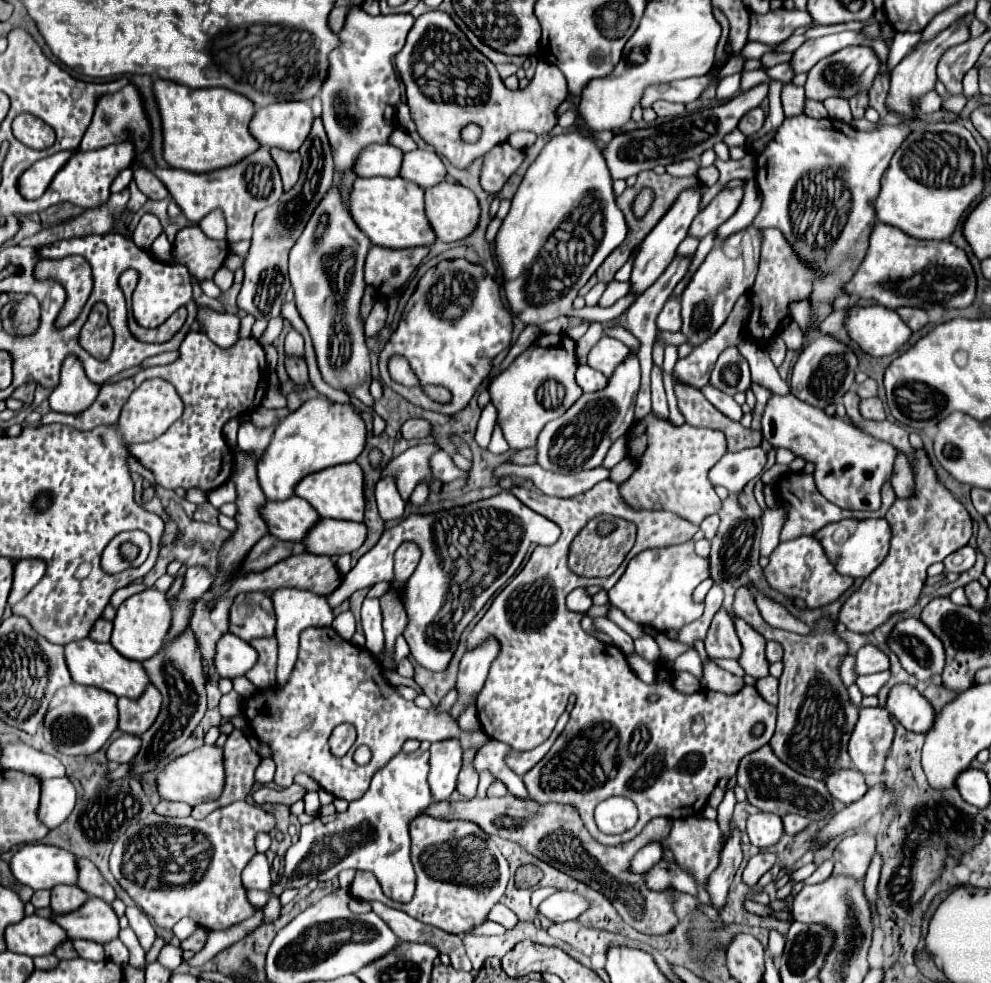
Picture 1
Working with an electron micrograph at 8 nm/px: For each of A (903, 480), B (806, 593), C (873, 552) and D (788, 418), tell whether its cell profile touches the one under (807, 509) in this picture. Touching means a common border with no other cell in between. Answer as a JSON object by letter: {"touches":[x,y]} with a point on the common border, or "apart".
{"A":{"touches":[892,488]},"B":{"touches":[797,538]},"C":{"touches":[845,518]},"D":{"touches":[849,508]}}

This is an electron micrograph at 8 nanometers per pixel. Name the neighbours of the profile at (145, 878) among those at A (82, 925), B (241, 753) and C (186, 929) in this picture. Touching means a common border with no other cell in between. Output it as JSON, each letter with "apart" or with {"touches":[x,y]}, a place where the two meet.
{"A":"apart","B":{"touches":[216,809]},"C":{"touches":[188,918]}}

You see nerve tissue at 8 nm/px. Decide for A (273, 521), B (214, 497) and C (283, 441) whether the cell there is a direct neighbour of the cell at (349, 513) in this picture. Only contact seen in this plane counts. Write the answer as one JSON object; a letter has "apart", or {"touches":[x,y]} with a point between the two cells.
{"A":{"touches":[310,504]},"B":"apart","C":{"touches":[321,470]}}

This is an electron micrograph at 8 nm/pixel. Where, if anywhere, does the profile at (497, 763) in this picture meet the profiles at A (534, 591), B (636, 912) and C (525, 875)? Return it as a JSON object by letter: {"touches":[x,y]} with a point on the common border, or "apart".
{"A":{"touches":[502,741]},"B":{"touches":[515,796]},"C":"apart"}

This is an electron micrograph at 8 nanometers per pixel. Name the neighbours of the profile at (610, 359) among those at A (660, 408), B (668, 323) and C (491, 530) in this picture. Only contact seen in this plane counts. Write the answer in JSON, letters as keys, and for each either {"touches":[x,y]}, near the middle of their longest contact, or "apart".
{"A":"apart","B":"apart","C":"apart"}

